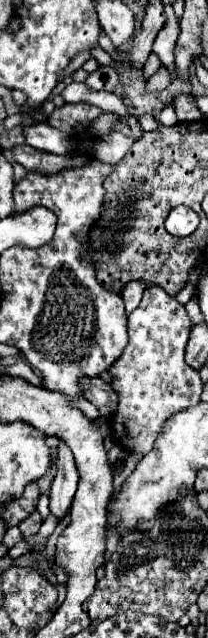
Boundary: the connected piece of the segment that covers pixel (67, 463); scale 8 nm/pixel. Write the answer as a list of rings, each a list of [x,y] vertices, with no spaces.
[[[59,439],[59,447],[57,447],[57,461],[55,461],[57,473],[51,485],[51,513],[57,519],[63,519],[63,515],[69,511],[77,483],[79,483],[79,473],[75,467],[75,459],[73,453],[69,449],[69,445]]]

